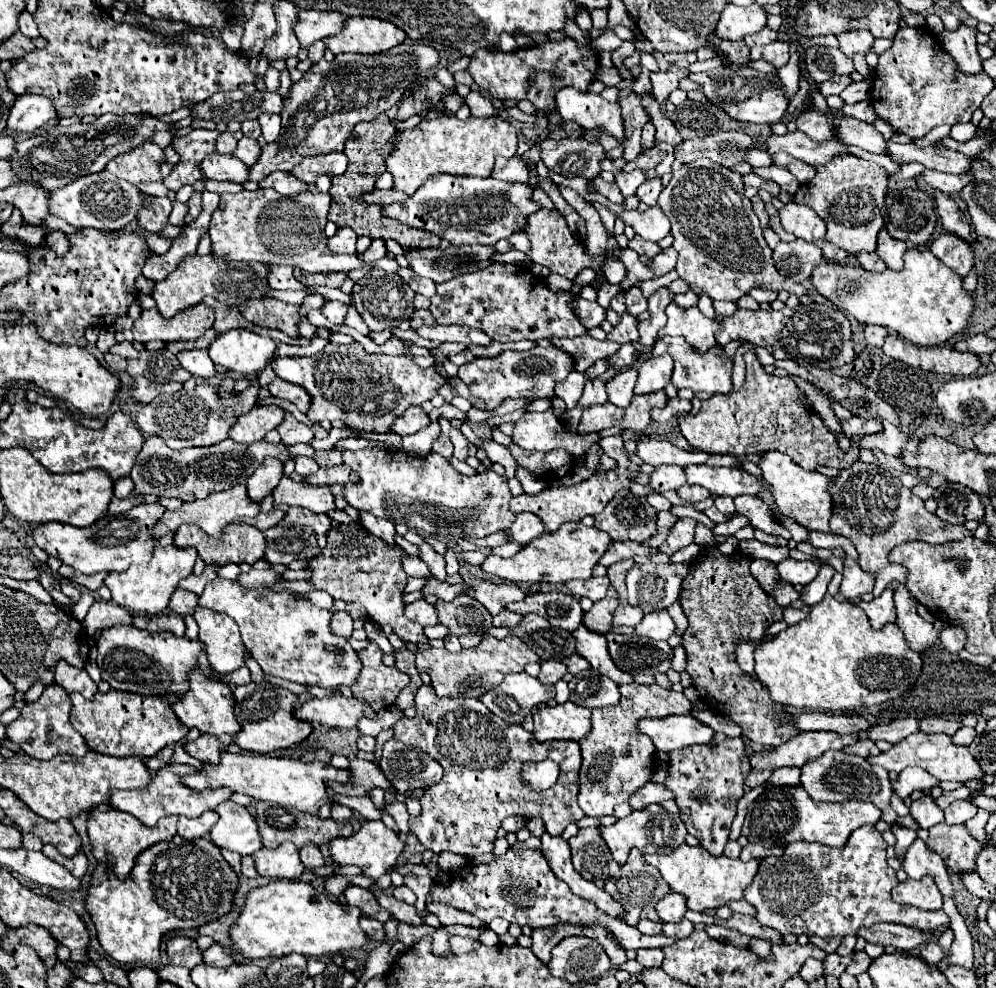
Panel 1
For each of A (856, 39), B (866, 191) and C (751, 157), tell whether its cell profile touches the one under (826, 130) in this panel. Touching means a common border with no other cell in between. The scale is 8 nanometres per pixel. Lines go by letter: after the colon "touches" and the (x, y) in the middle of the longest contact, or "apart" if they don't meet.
A: apart
B: apart
C: apart

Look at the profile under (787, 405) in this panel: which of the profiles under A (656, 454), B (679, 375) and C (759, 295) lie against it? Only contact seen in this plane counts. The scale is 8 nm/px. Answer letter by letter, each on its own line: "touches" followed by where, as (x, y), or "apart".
A: touches (702, 450)
B: touches (721, 393)
C: apart

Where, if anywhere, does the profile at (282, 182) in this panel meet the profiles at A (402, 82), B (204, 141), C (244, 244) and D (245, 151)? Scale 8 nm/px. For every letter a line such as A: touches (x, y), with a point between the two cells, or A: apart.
A: touches (274, 171)
B: apart
C: touches (280, 193)
D: apart

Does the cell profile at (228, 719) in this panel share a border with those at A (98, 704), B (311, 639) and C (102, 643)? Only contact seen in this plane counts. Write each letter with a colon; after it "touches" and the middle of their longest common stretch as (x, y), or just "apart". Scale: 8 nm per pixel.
A: touches (177, 716)
B: apart
C: touches (187, 682)

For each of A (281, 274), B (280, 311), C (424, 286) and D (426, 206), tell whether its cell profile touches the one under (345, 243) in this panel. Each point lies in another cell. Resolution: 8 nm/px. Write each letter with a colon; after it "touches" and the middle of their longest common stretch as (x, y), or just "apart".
A: apart
B: apart
C: apart
D: apart

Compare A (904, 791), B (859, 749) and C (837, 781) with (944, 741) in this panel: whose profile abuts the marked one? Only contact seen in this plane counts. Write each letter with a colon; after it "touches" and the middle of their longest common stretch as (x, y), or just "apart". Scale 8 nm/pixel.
A: touches (921, 769)
B: touches (872, 755)
C: touches (877, 765)

